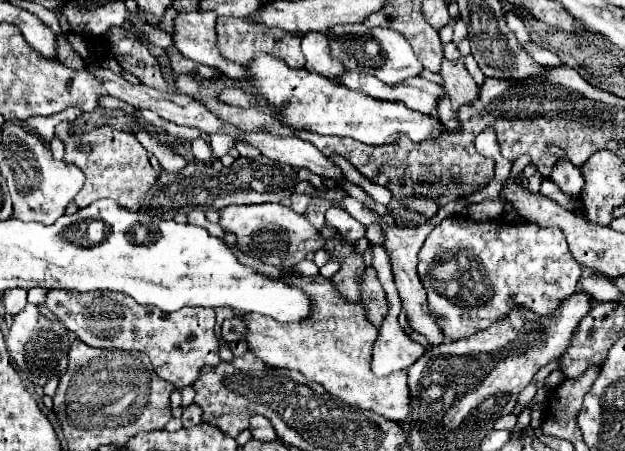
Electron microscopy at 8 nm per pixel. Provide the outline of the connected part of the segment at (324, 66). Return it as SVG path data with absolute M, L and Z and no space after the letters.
M306 32L302 36L302 54L306 58L306 70L318 72L322 76L340 76L344 66L338 60L332 60L328 54L328 40L322 32Z

